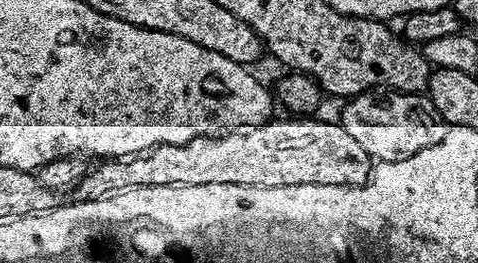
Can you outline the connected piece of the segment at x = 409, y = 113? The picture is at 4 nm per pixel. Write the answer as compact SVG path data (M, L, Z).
M398 90L367 92L349 99L342 110L340 124L348 136L360 143L375 163L406 160L421 149L439 144L447 132L447 124L436 112L432 100L425 93L402 94Z

